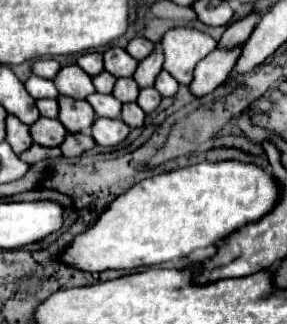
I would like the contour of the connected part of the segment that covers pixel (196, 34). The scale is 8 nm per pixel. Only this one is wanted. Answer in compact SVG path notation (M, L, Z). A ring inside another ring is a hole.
M177 26L165 32L165 64L163 68L179 82L191 84L193 70L199 60L217 48L217 42L197 28Z

